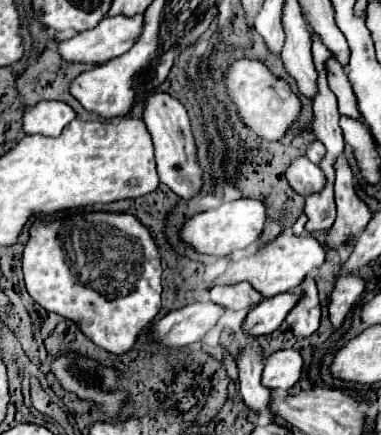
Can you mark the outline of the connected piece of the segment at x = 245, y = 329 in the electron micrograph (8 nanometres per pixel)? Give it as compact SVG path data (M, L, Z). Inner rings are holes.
M292 292L276 294L272 298L262 300L258 306L250 308L246 318L242 320L242 334L254 338L262 334L272 334L292 310L292 304L296 304L296 294Z

